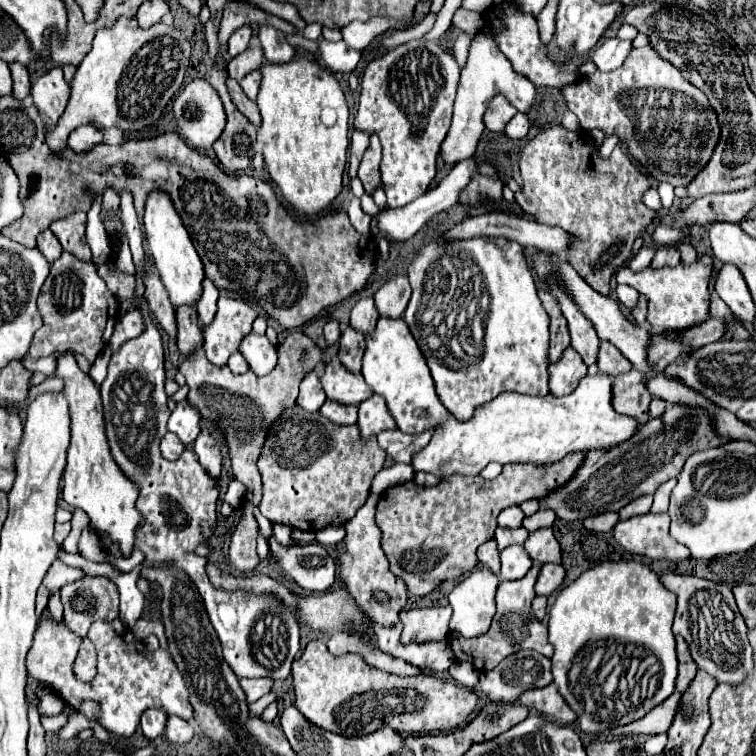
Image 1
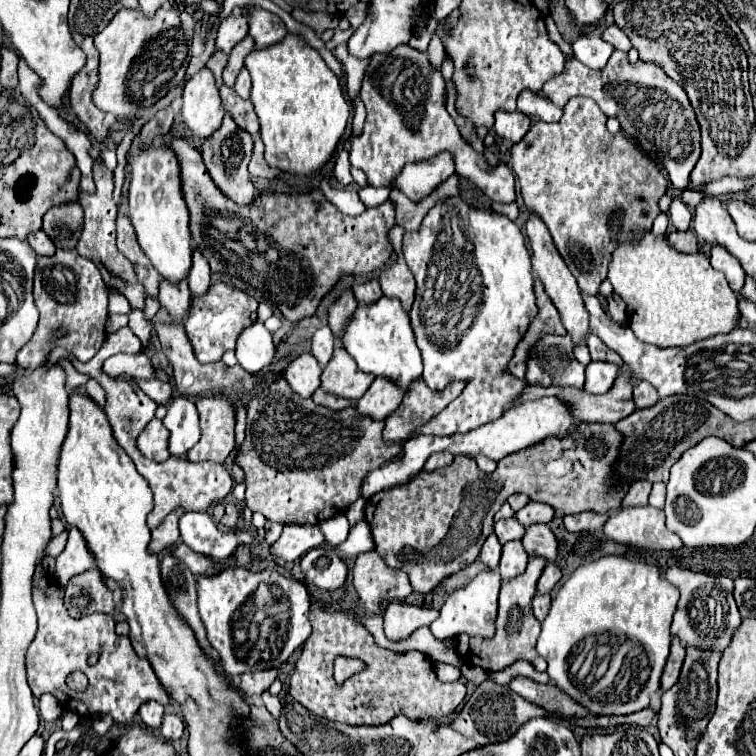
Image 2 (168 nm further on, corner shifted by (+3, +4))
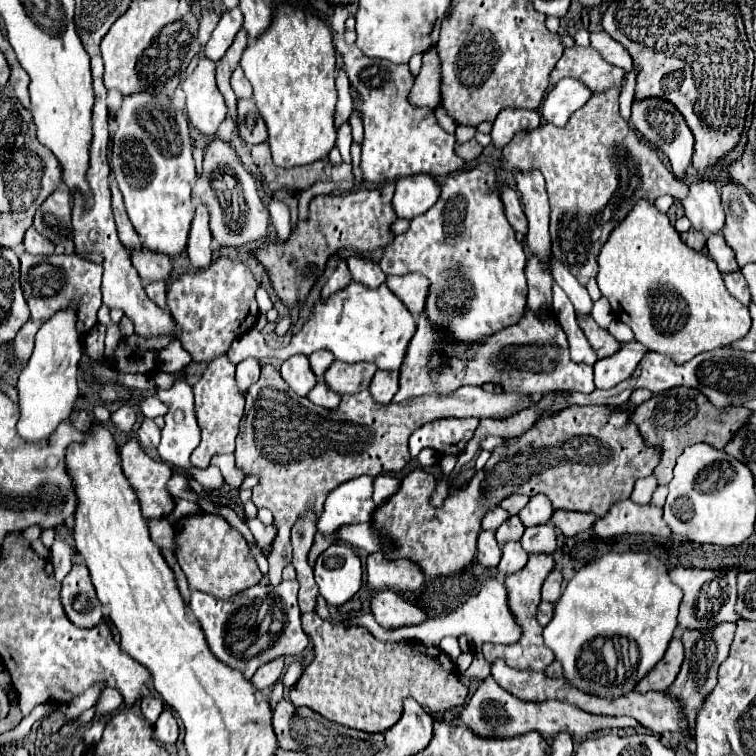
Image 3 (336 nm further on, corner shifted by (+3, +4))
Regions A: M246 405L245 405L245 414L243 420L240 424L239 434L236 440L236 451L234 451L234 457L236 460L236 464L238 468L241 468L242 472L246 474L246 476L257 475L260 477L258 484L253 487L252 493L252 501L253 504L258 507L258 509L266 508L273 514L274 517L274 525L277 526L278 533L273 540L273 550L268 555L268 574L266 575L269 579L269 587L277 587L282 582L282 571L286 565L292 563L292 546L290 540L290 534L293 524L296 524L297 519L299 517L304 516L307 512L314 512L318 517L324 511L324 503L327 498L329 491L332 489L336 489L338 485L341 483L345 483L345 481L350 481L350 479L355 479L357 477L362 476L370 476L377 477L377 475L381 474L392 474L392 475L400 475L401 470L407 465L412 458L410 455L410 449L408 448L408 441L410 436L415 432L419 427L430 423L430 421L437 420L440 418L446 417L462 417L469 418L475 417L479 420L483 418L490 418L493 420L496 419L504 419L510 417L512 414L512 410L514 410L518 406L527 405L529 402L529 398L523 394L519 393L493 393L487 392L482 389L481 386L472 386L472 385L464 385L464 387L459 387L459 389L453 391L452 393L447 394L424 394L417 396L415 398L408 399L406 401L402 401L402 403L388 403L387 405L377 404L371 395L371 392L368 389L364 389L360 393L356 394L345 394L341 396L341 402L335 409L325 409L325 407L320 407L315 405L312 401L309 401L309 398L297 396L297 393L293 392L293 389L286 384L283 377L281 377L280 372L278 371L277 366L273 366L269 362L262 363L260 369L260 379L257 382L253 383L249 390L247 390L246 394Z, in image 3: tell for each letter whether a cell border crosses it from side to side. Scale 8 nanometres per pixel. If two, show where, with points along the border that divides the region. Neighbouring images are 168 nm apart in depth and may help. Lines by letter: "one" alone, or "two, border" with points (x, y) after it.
A: one

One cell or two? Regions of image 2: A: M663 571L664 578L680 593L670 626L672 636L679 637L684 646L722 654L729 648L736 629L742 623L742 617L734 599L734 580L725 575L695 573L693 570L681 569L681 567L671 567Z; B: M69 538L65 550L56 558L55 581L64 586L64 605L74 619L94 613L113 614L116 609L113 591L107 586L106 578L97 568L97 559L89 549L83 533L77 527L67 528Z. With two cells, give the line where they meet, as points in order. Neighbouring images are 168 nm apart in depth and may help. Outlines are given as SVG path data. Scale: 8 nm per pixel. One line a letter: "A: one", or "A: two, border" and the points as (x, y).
A: one
B: two, border (96, 568), (89, 568), (78, 572), (65, 586)

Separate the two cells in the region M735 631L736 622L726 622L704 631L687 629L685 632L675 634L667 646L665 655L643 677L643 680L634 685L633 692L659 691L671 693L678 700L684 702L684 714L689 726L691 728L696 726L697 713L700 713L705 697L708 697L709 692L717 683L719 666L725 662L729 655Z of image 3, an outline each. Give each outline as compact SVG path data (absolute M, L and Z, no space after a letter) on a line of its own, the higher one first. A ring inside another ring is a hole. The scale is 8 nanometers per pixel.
M726 622L704 631L687 629L685 632L680 633L684 645L684 661L677 678L669 686L668 692L684 702L684 714L691 728L696 726L695 718L702 709L701 705L705 702L705 697L708 697L709 692L713 690L717 683L719 666L725 662L726 657L729 655L735 631L736 622Z
M675 634L665 655L659 663L651 669L643 680L634 685L633 692L647 693L649 691L668 692L669 686L674 683L684 661L684 645L681 634Z

